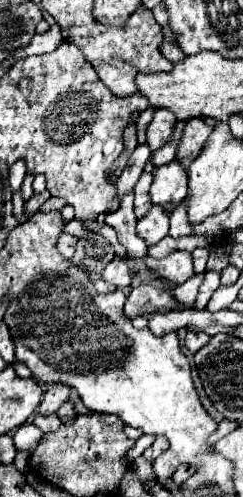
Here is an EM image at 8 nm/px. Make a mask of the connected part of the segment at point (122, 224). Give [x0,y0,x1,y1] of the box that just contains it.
[105,191,157,279]

